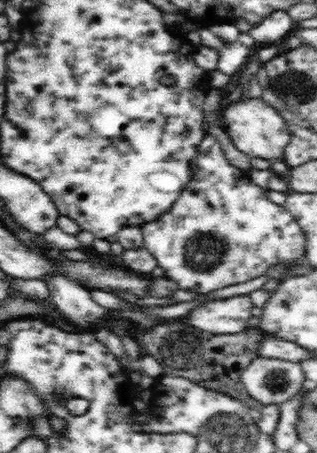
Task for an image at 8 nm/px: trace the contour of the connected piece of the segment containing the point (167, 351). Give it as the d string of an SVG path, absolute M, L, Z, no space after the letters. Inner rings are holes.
M167 324L140 331L134 340L141 345L144 354L151 355L162 366L163 374L180 376L209 390L221 392L245 403L251 408L257 421L261 421L261 410L264 407L255 400L241 382L242 372L255 358L258 344L264 334L258 329L247 328L235 334L213 334L204 330L197 330L189 324Z

